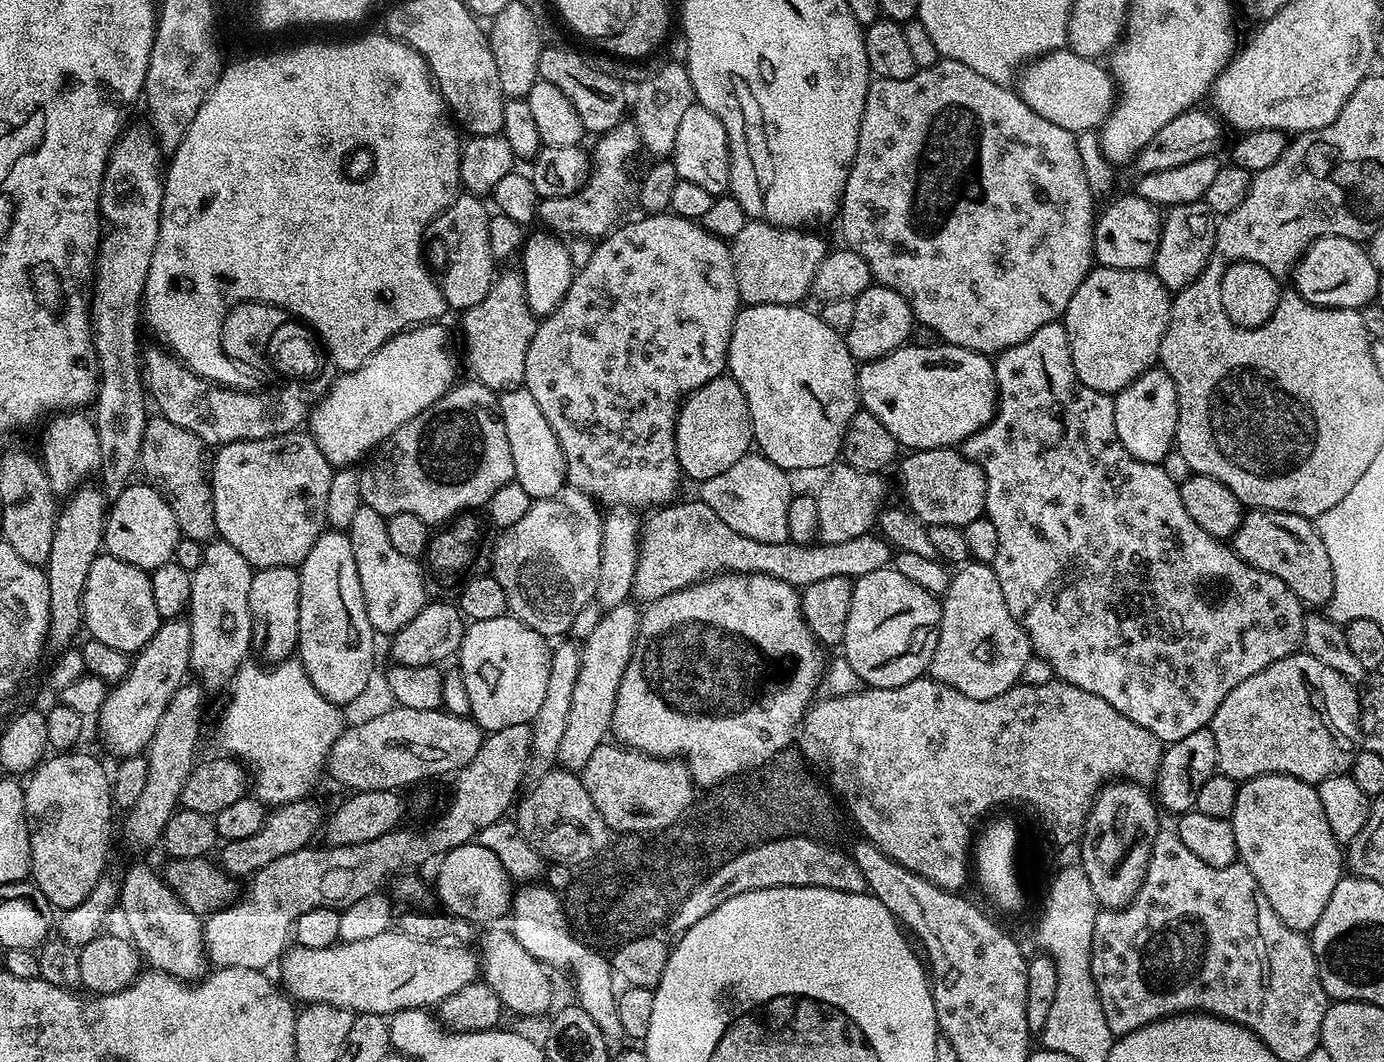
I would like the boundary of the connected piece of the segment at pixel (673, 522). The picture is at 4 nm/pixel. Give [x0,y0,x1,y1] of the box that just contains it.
[634,502,894,602]

